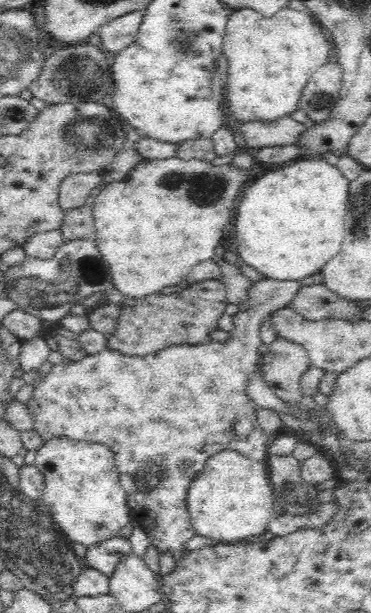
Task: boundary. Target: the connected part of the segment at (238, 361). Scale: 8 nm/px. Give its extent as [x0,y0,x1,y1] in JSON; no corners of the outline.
[26,277,301,551]

